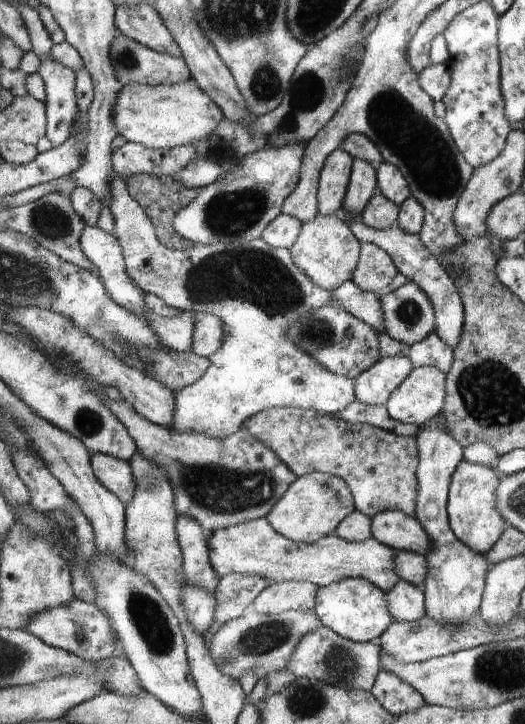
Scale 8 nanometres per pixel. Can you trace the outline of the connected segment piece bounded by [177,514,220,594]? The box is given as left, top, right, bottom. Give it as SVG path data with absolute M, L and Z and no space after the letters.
M179 514L177 518L177 534L179 534L177 540L183 550L183 568L187 582L191 586L199 586L215 594L220 576L211 566L209 535L195 518L183 514Z

